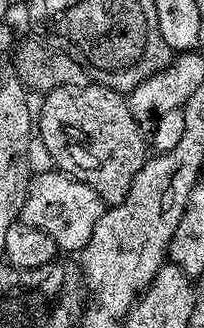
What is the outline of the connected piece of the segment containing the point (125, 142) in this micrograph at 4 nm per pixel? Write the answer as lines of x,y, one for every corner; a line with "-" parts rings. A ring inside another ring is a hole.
87,83
79,88
60,87
42,98
42,108
36,113
36,133
42,136
46,153
55,161
57,168
77,181
83,181
101,195
107,206
119,205
132,187
132,179
140,171
148,156
148,141
144,131
132,119
127,98
114,89
97,83

